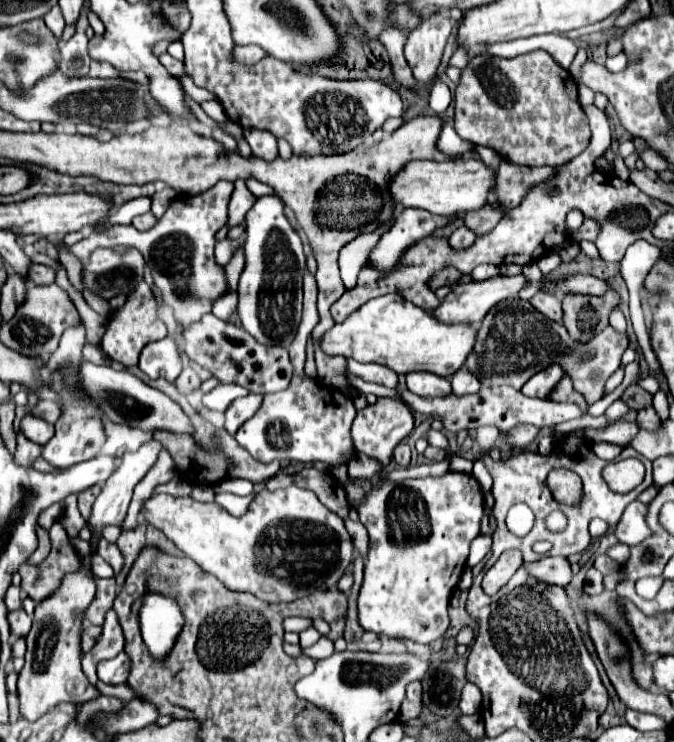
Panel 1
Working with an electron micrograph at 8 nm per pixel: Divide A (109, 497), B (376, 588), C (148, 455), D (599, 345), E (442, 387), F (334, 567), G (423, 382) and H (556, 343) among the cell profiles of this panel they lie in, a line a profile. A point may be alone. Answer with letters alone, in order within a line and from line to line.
A C
B
D H
E G
F

